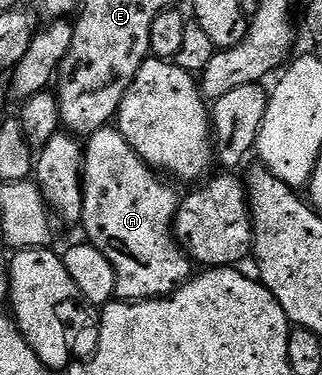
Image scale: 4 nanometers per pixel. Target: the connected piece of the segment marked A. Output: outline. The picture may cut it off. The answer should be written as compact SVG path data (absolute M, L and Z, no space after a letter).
M113 125L103 126L101 130L95 130L89 135L88 141L84 146L86 163L82 166L82 195L84 196L84 204L82 205L81 229L86 229L85 236L88 242L94 245L108 258L108 262L115 269L115 275L118 278L117 297L128 302L145 302L147 298L169 298L174 291L179 290L192 277L192 261L187 254L182 251L182 246L174 238L174 217L178 212L180 203L180 194L177 194L171 183L165 177L160 176L159 171L151 168L146 161L132 148L132 144L128 144L128 140L124 140L124 136Z

